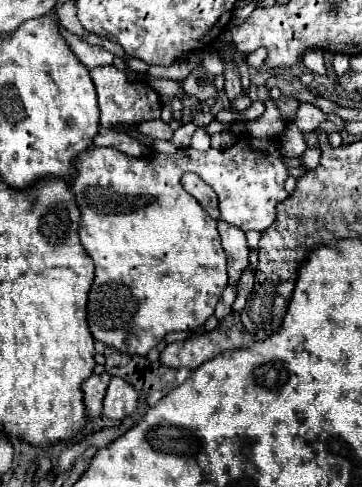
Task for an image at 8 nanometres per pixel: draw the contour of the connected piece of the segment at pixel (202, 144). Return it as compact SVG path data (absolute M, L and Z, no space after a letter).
M197 127L197 131L193 133L193 139L191 139L191 147L197 151L205 151L209 147L209 139L211 137L201 127Z

